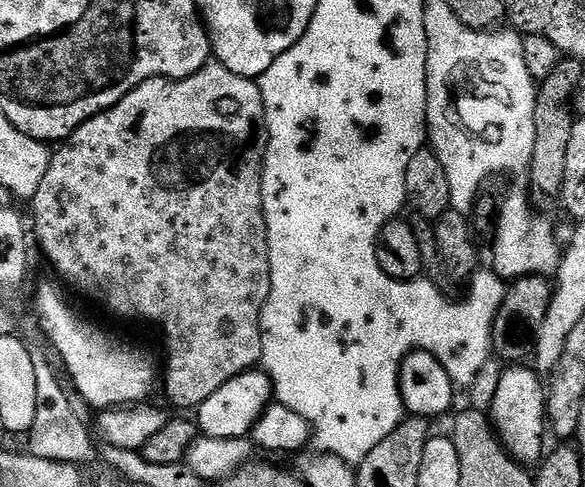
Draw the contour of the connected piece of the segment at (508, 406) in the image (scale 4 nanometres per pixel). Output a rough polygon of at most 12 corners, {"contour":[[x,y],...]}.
{"contour":[[529,367],[505,368],[490,410],[519,465],[545,456],[546,385]]}

